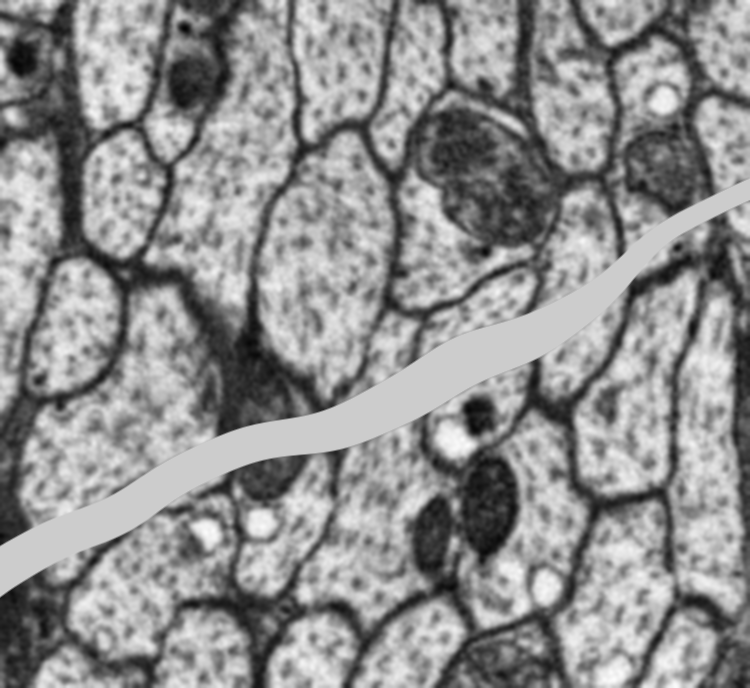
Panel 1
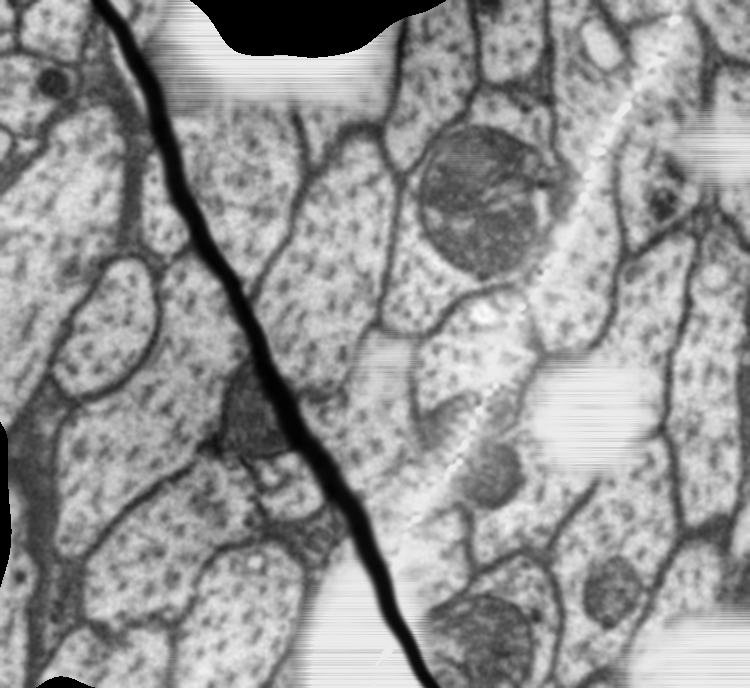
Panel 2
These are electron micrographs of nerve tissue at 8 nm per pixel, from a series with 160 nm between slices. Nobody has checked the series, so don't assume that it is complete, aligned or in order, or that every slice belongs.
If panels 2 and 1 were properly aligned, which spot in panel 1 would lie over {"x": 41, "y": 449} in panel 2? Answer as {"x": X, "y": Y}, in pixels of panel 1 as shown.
{"x": 37, "y": 417}

